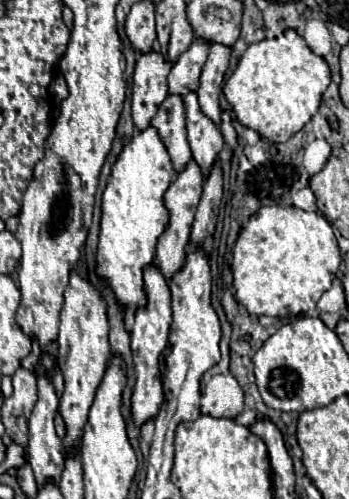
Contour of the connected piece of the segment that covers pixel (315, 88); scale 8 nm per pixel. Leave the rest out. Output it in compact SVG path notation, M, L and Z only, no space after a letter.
M287 29L281 37L263 39L247 47L235 73L227 79L223 93L245 127L257 131L271 143L293 137L317 113L321 95L331 83L329 67L323 57L309 51L303 37Z

